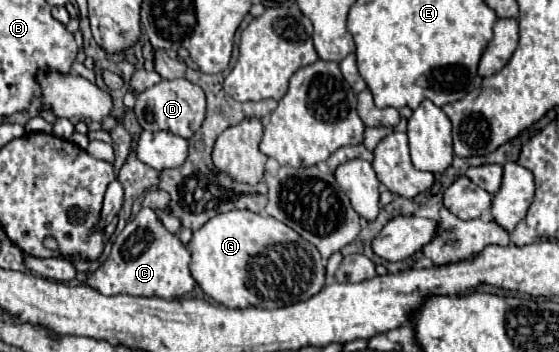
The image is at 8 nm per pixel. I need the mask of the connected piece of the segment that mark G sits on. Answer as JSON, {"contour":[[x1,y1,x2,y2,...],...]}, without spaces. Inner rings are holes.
{"contour":[[249,209,215,215,193,231,187,249,191,253,189,269,195,283,205,295,231,309,245,309,249,305,277,309,293,305,313,297,325,285,325,265,317,247,285,223]]}

